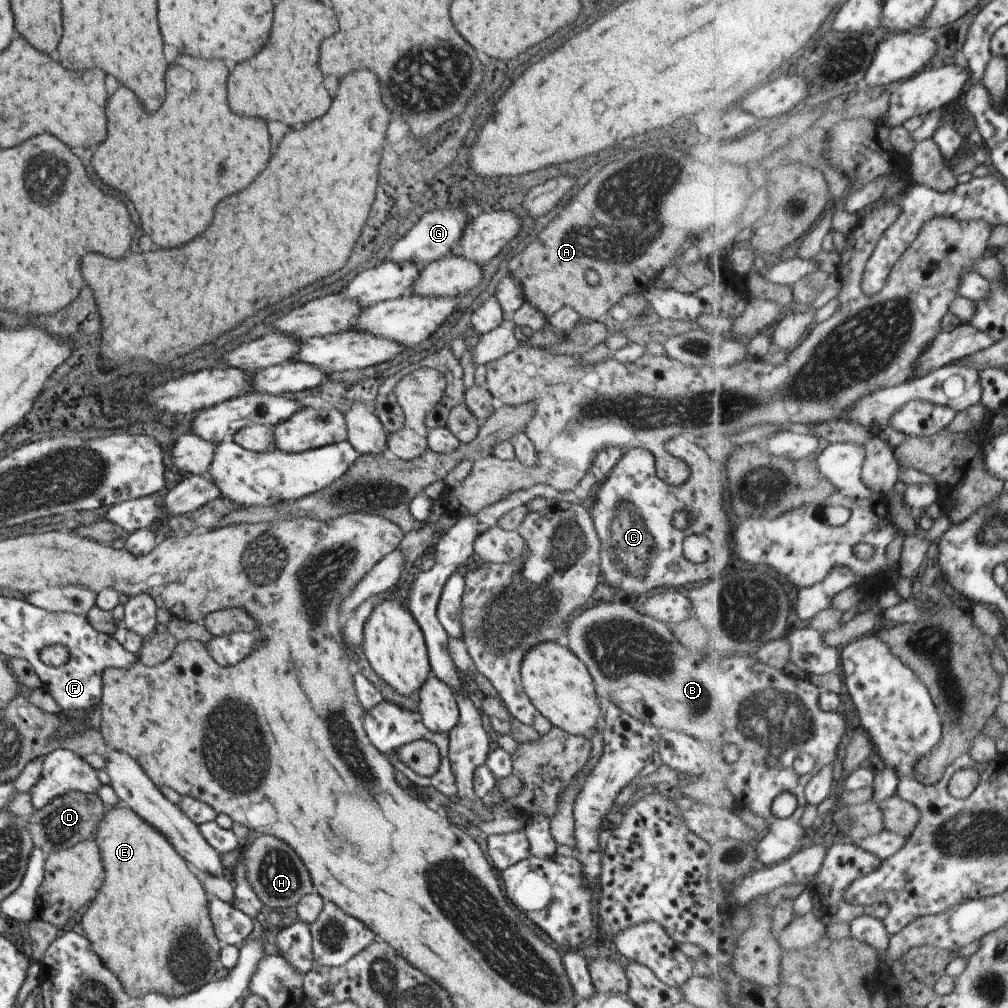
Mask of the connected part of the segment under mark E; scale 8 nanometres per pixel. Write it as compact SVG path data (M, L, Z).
M123 804L106 810L104 818L95 827L93 839L102 856L104 884L83 914L80 924L102 964L118 976L122 988L130 996L156 992L180 997L208 983L219 964L222 944L210 920L209 902L199 874L176 852L166 836Z

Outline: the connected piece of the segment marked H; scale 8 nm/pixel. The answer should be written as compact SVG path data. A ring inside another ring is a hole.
M272 834L258 836L247 852L242 853L246 866L246 880L260 898L260 902L276 911L297 906L306 894L315 892L310 874L298 854L280 838Z

